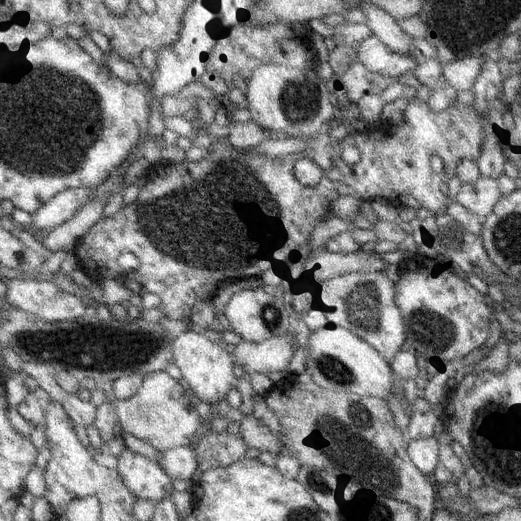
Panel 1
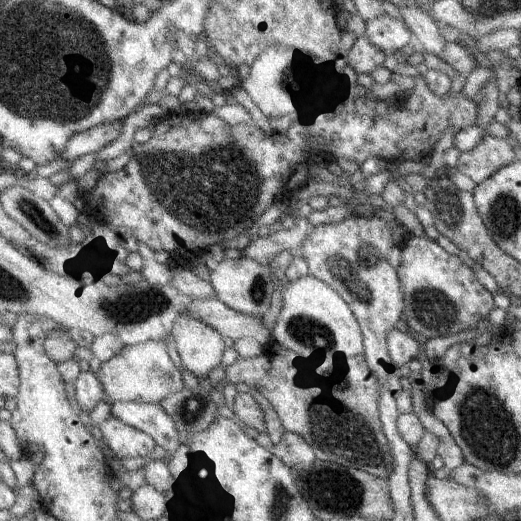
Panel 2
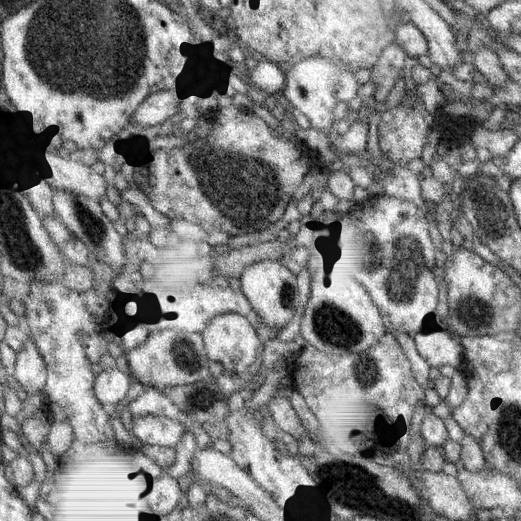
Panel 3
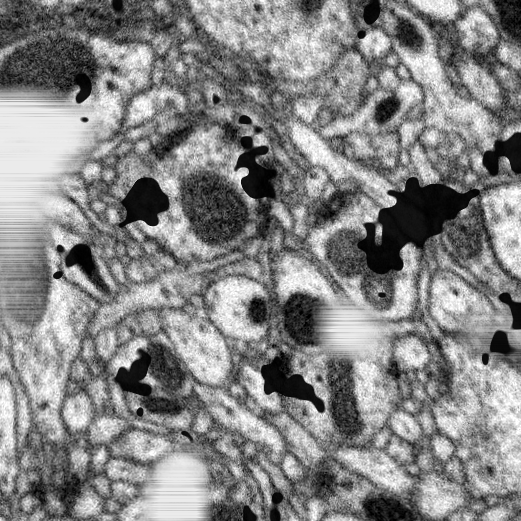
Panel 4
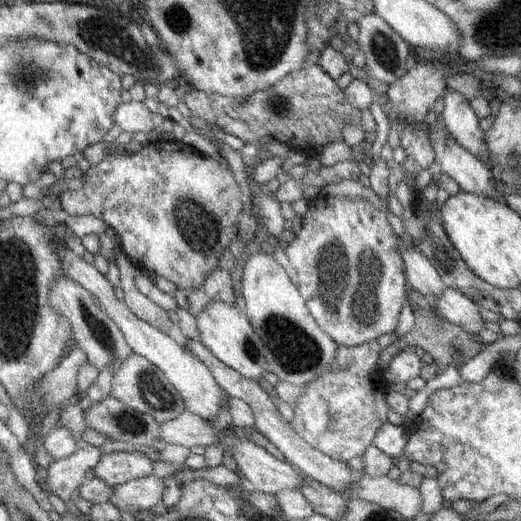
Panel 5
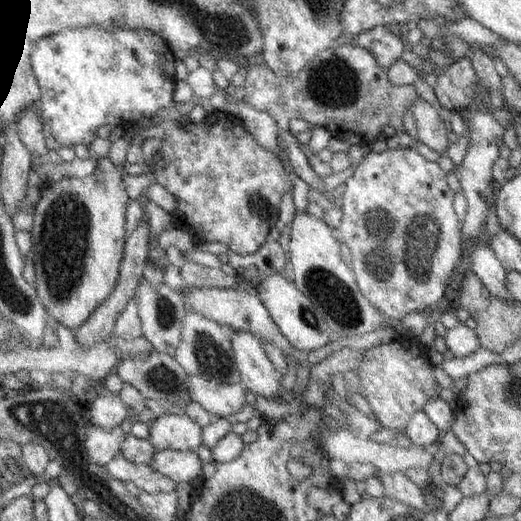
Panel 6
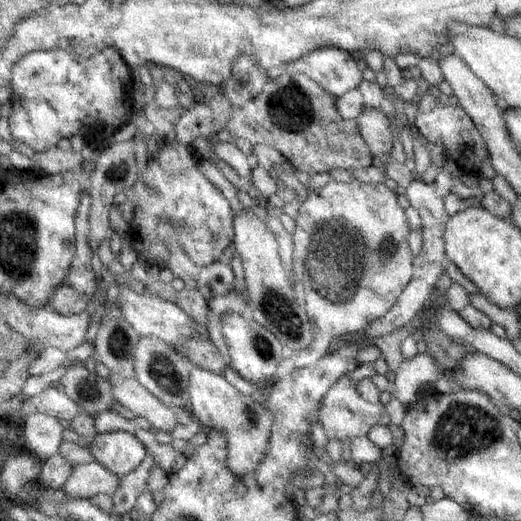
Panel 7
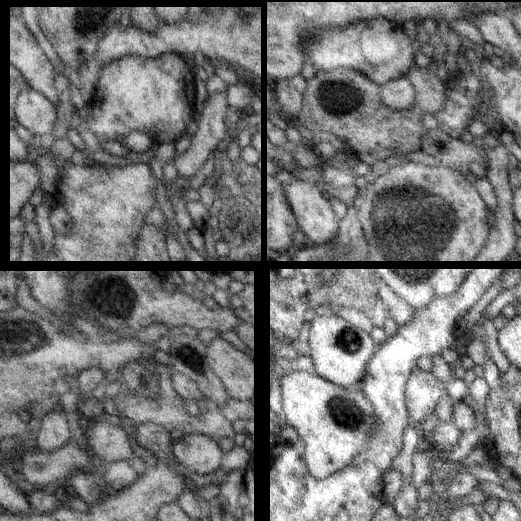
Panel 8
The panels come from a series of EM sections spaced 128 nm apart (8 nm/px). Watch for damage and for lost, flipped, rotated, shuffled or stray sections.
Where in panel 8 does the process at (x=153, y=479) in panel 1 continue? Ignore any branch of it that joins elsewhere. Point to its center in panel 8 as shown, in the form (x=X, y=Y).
(x=198, y=452)

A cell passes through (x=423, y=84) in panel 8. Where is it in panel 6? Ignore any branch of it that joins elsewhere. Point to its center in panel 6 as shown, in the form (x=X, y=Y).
(x=431, y=131)

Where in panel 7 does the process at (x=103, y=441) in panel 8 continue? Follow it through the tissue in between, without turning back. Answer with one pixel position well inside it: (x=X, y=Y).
(x=45, y=435)

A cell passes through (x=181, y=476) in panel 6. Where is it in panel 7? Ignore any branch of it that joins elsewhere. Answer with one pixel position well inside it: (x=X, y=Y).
(x=90, y=479)

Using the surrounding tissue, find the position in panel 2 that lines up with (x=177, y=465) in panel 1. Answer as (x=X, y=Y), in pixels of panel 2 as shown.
(x=158, y=421)

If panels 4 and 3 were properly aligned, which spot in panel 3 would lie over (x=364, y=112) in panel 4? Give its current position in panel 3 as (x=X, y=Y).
(x=394, y=109)

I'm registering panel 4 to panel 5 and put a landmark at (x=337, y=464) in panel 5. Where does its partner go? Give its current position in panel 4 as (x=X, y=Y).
(x=351, y=440)

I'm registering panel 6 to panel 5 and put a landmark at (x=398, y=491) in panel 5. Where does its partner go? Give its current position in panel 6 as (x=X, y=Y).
(x=442, y=464)

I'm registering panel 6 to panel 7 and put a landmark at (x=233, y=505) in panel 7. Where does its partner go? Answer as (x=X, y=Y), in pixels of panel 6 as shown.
(x=297, y=486)

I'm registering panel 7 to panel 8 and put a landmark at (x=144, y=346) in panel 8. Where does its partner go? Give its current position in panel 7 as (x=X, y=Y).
(x=84, y=345)

